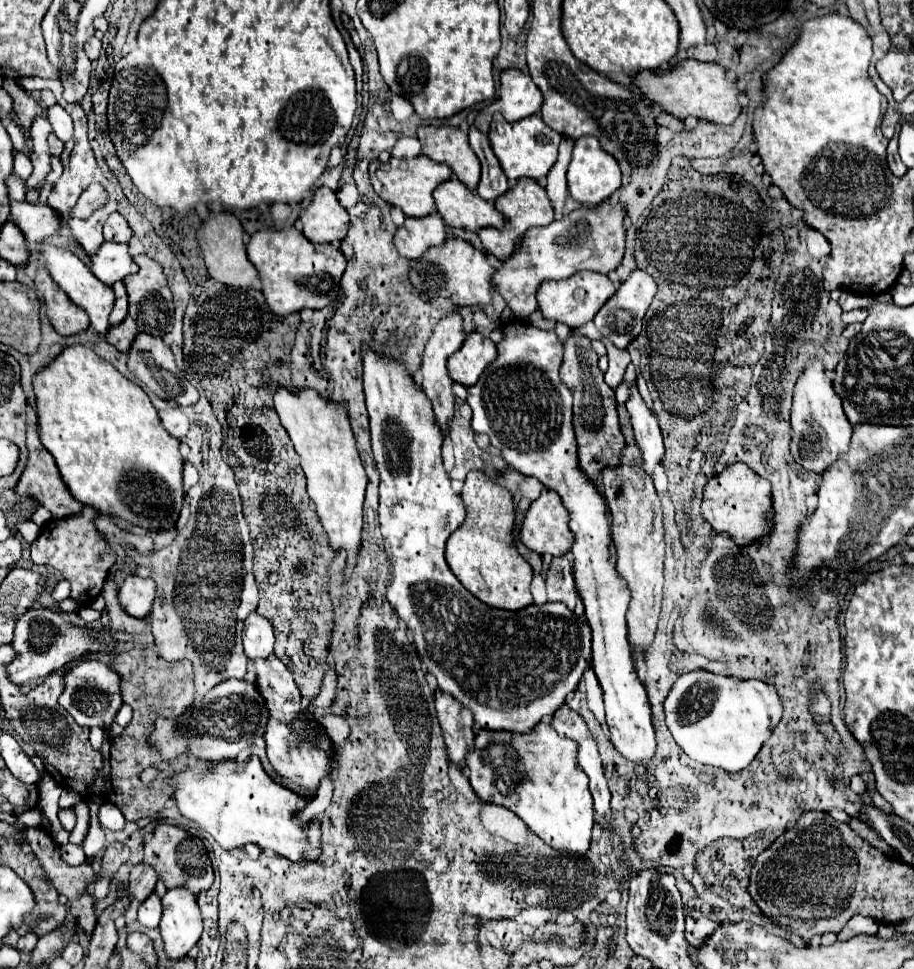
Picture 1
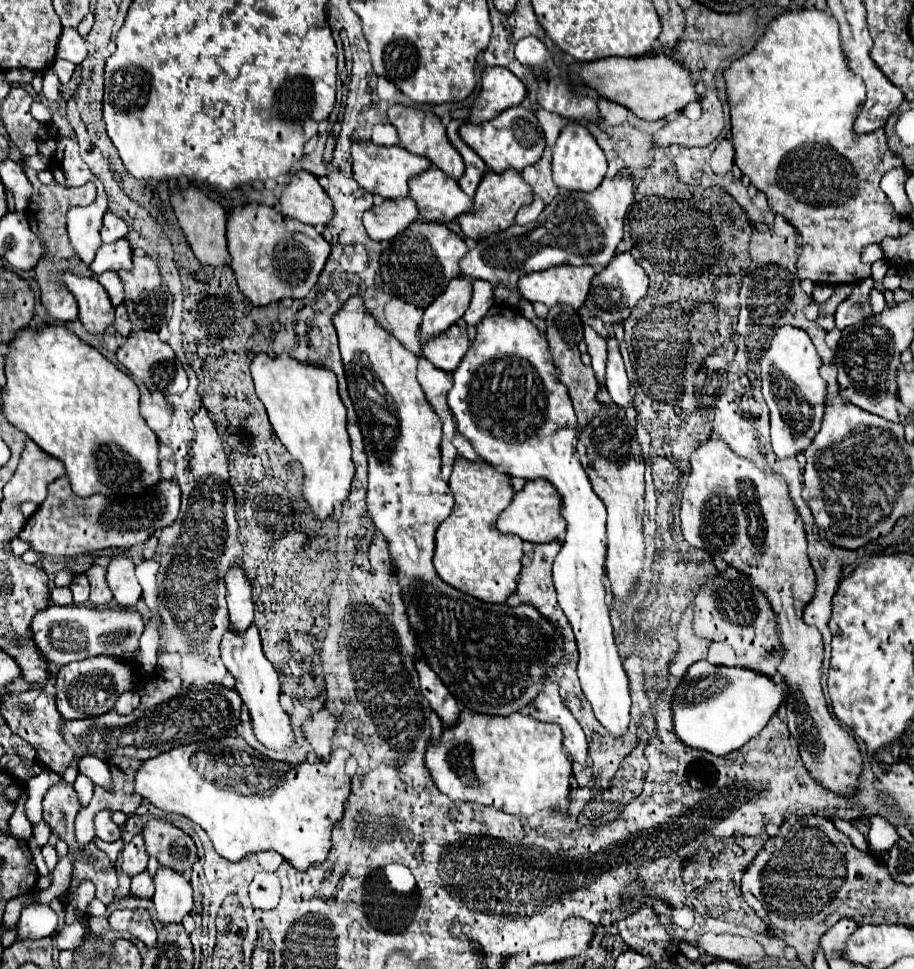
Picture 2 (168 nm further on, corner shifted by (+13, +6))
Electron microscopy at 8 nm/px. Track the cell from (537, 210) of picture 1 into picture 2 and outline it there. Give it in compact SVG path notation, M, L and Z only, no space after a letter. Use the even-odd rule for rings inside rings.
M508 169L504 173L488 171L482 179L482 183L476 189L474 195L474 211L464 213L458 217L458 223L462 227L462 233L474 241L480 241L484 237L490 237L494 233L506 231L510 225L514 225L514 217L520 207L526 207L532 203L532 187L522 179L522 175L514 169Z

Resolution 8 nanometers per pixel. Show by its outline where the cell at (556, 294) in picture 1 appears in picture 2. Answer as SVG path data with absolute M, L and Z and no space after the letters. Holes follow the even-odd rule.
M558 265L546 271L522 275L518 289L530 303L544 303L546 307L570 305L574 311L578 311L586 301L594 275L596 273L592 267Z

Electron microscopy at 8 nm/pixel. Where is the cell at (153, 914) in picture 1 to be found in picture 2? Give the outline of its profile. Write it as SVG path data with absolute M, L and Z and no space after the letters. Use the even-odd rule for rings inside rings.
M142 871L132 879L130 893L134 899L152 899L154 883L152 883L152 877L148 875L148 871Z

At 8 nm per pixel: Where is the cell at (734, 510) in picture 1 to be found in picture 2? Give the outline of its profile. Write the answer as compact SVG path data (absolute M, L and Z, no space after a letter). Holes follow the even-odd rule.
M722 439L702 443L690 457L690 477L684 487L680 519L684 539L742 571L768 595L778 617L784 657L778 673L788 685L786 717L790 735L798 741L800 757L814 779L840 795L852 795L862 757L854 737L832 719L820 687L822 635L804 625L802 611L816 591L816 575L806 555L806 533L788 497L786 481L760 471L748 459L734 455Z

